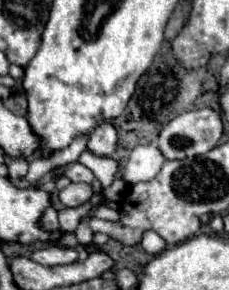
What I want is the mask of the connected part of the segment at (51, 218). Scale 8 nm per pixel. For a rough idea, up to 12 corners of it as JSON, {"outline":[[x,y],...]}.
{"outline":[[48,207],[42,217],[46,231],[58,231],[58,211]]}

